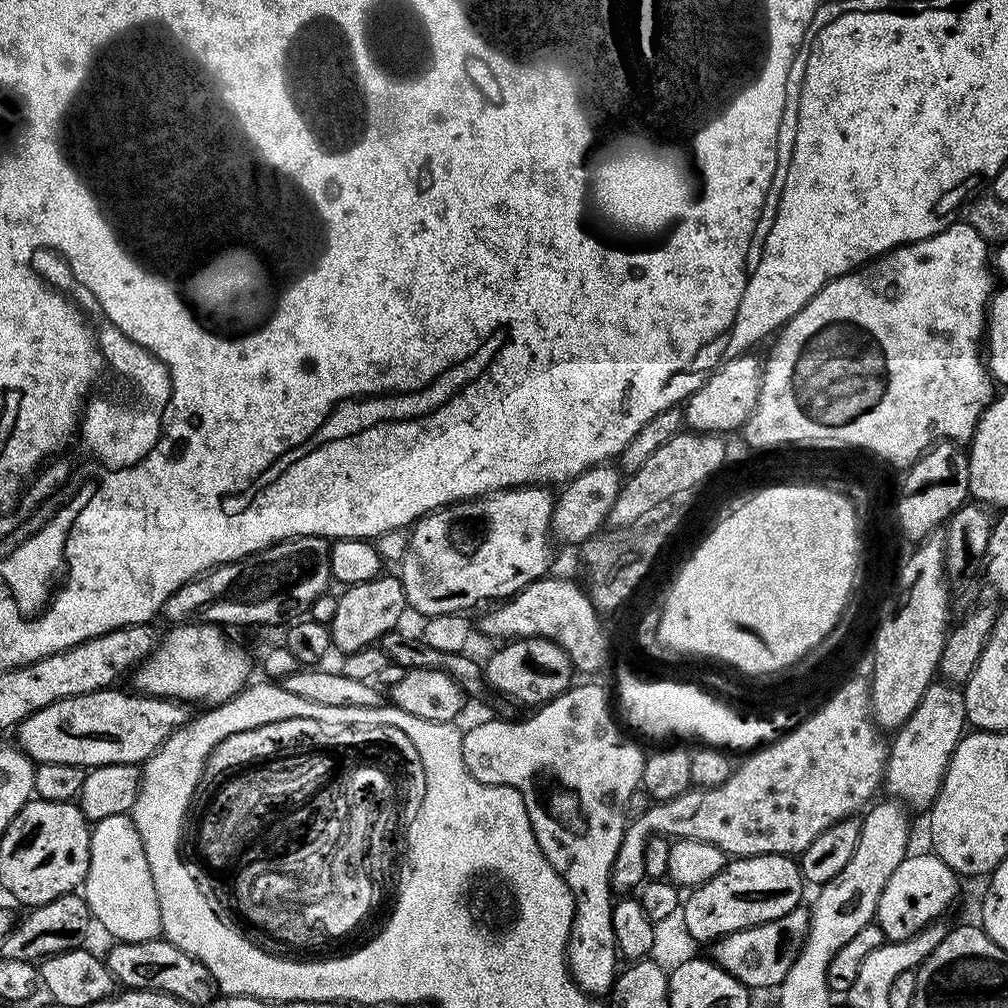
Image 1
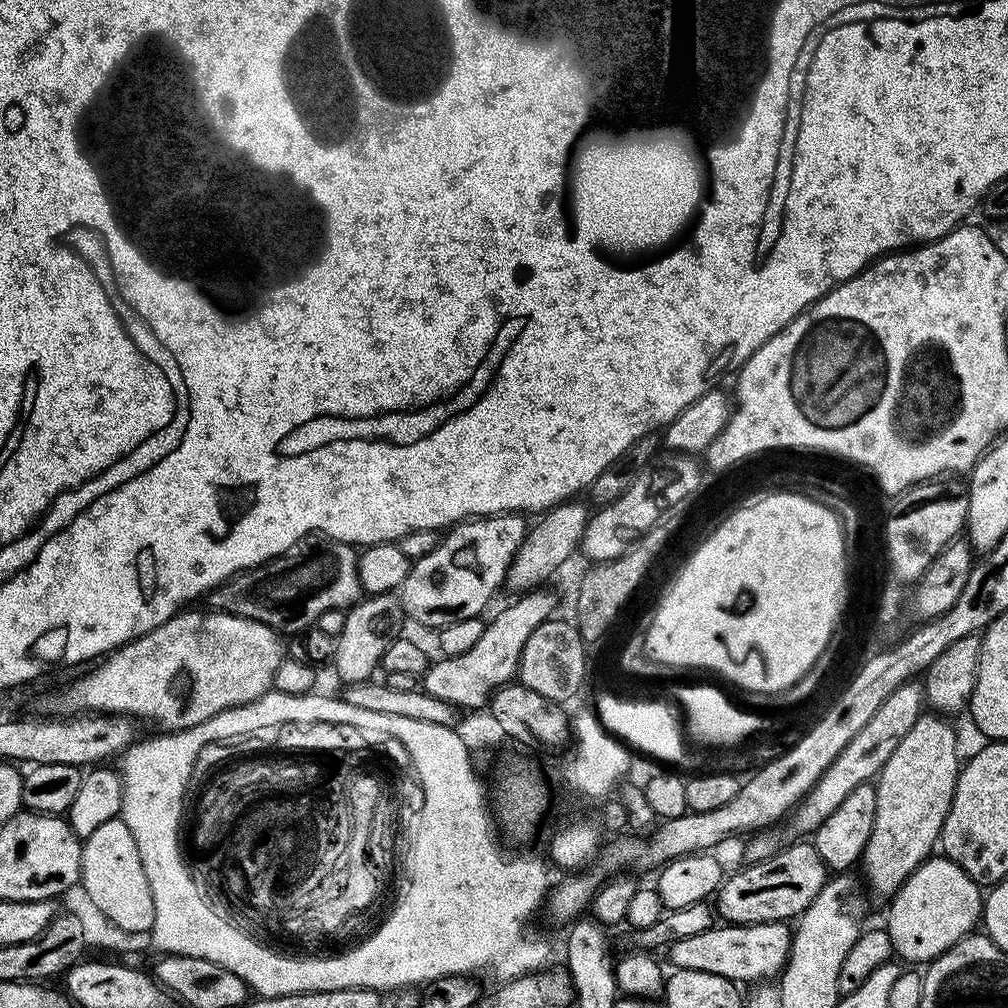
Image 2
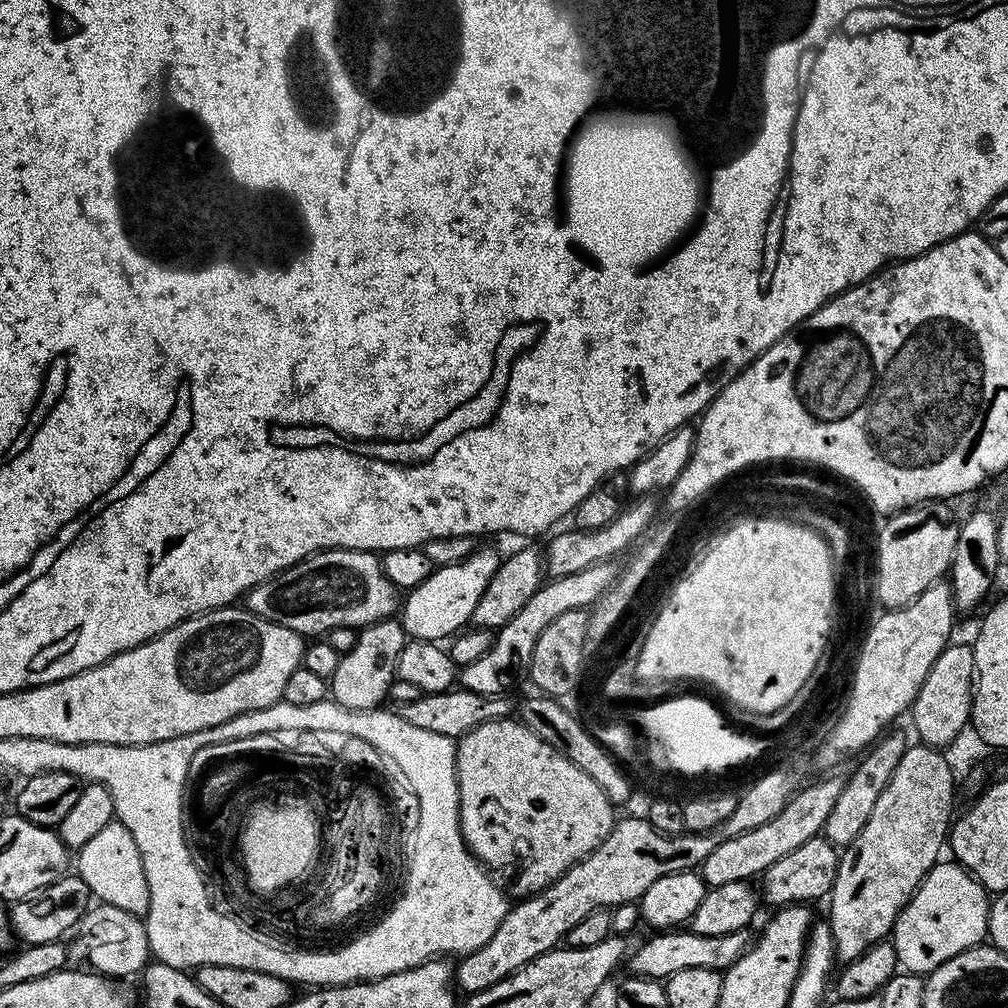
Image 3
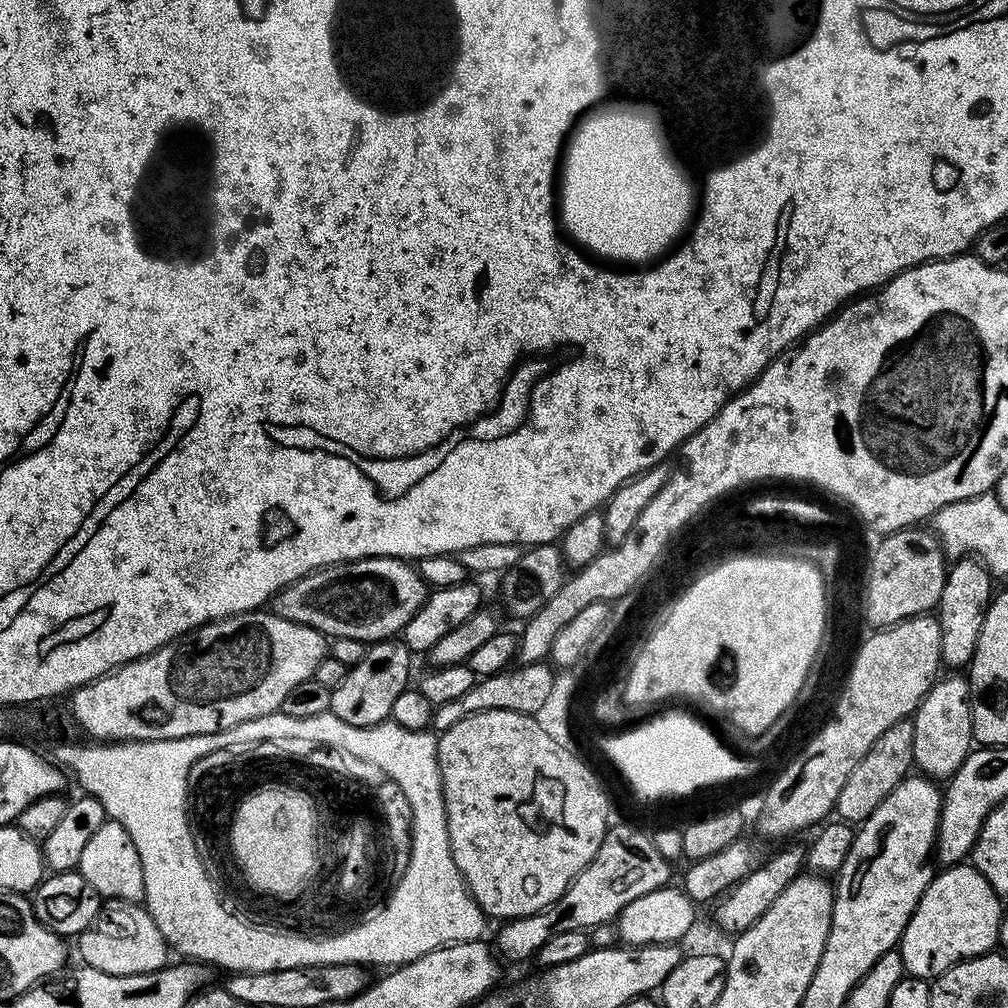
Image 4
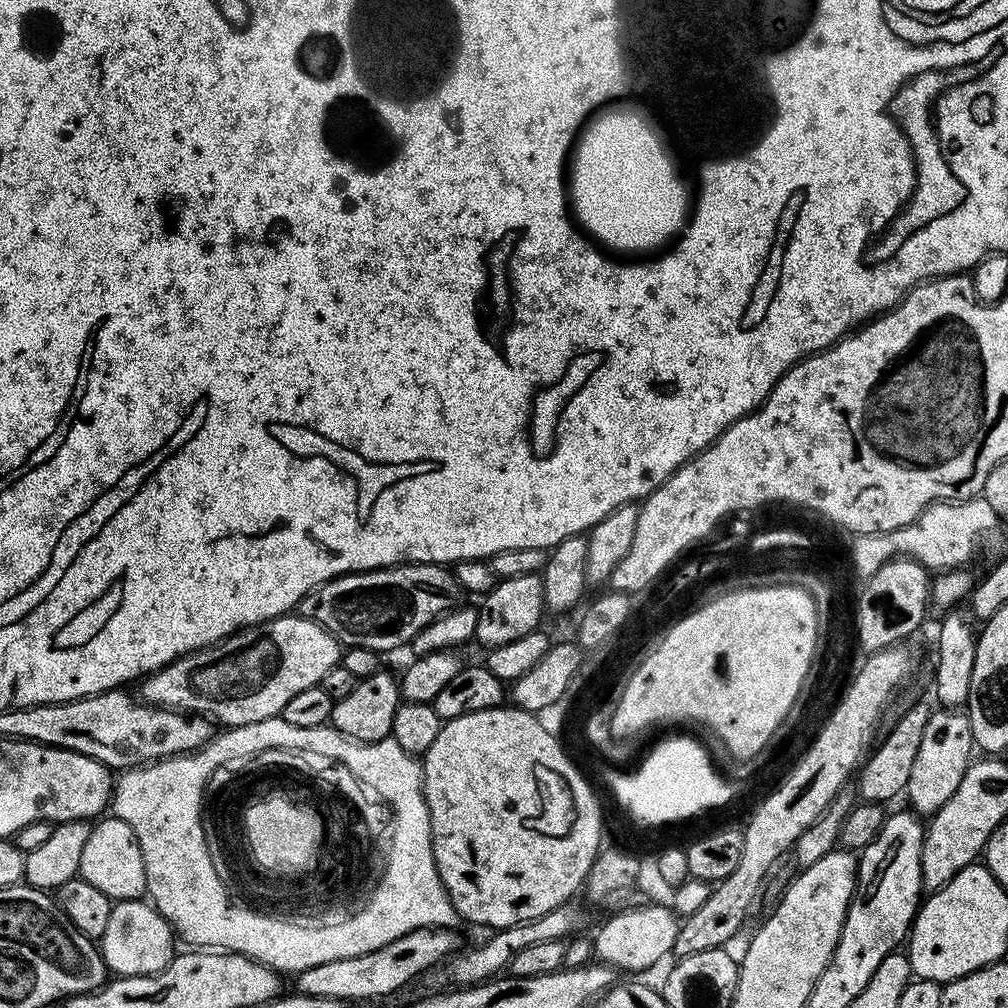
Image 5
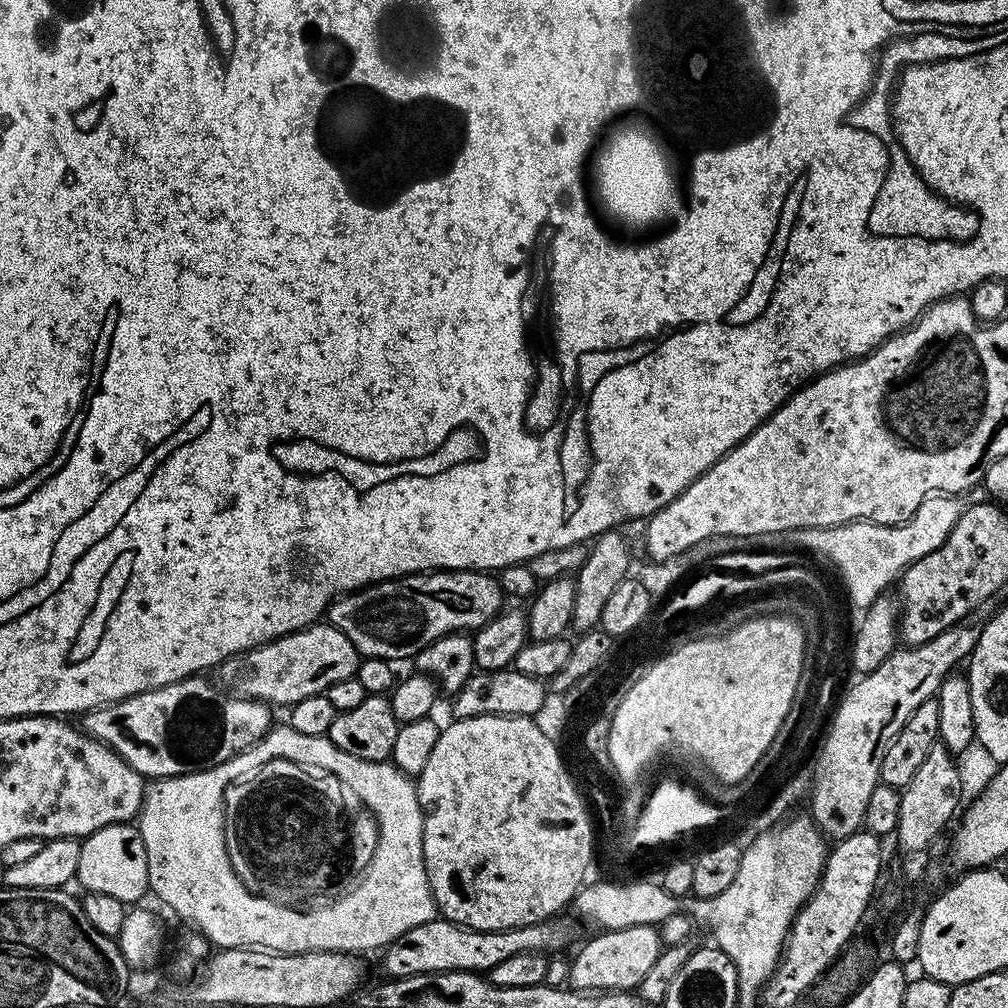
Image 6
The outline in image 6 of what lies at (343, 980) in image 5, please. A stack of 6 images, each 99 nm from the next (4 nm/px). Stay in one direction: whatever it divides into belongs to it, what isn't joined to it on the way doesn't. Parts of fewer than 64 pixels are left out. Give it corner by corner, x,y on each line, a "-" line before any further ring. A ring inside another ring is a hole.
437,918
414,930
406,930
394,943
383,949
384,973
388,978
413,976
427,972
478,972
491,973
498,962
514,958
523,952
559,953
572,940
576,928
563,924
560,918
548,918
543,922
524,924
521,928
507,928
501,932
479,932
473,928
462,928
452,920

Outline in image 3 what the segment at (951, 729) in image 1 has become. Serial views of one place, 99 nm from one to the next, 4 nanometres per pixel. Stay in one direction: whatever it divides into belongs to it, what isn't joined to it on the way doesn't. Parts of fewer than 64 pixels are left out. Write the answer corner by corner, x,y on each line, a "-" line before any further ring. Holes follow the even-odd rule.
920,742
915,746
909,746
906,754
902,754
902,762
898,762
898,770
894,770
894,778
890,778
890,782
886,786
886,790
882,790
882,795
878,798
874,810
870,813
870,818
866,821
866,826
862,826
862,834
858,834
858,838
854,838
854,842
847,845
840,852
840,865
838,866
838,874
834,878
834,886
830,893
828,904
828,917
826,923
832,929
832,941
836,947
836,960
847,962
858,958
870,946
880,943
891,933
892,927
896,925
896,919
901,910
908,904
908,899
916,892
916,887
926,878
926,874
941,859
940,851
945,851
946,841
950,836
950,825
954,820
954,811
952,812
952,803
956,800
957,781
953,780
950,767
946,764
946,758
943,751
928,747
927,744

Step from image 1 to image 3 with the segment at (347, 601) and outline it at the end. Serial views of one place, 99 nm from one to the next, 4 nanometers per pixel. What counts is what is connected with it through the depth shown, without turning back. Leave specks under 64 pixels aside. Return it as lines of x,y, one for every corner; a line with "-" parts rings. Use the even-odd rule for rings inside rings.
399,619
379,620
359,629
356,644
341,655
338,670
330,678
330,696
337,704
350,710
370,710
379,708
388,700
388,691
396,679
398,658
406,643
406,633

